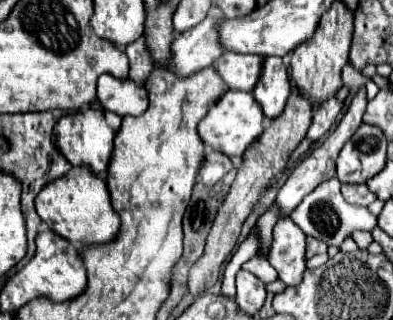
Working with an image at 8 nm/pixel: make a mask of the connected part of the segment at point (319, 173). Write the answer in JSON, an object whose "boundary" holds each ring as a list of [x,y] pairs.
{"boundary":[[[364,88],[352,98],[352,104],[348,108],[348,112],[344,114],[344,118],[340,120],[340,124],[336,126],[336,130],[332,134],[328,134],[288,176],[288,180],[284,182],[284,186],[278,190],[276,194],[276,200],[274,204],[278,206],[278,218],[288,218],[292,214],[292,210],[298,206],[298,202],[302,202],[302,198],[306,194],[310,194],[318,184],[330,180],[336,176],[336,158],[340,154],[340,150],[344,148],[344,144],[352,138],[352,134],[356,132],[356,128],[362,124],[362,116],[364,116],[364,110],[366,110],[366,94],[364,94]]]}

